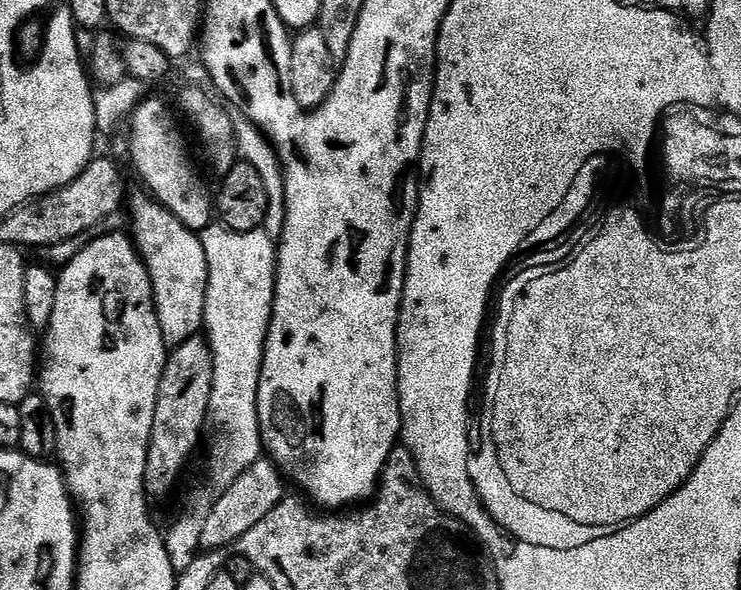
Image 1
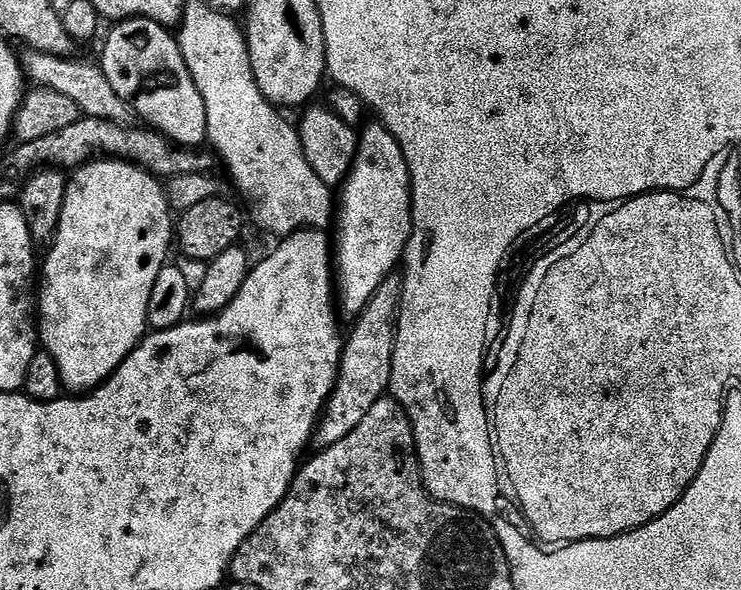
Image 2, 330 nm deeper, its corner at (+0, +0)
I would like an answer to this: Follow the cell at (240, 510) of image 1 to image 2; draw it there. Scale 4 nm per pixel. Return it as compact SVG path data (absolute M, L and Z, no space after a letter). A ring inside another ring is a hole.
M399 275L387 276L359 316L355 317L352 333L347 333L340 353L340 369L332 397L324 406L320 423L316 425L314 444L317 449L342 442L346 434L358 427L358 422L370 414L374 402L385 399L392 386L392 359L396 341L396 319L400 316L402 280Z

